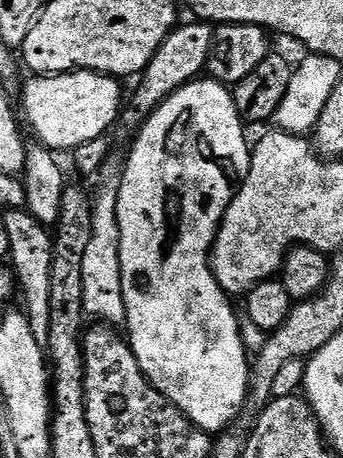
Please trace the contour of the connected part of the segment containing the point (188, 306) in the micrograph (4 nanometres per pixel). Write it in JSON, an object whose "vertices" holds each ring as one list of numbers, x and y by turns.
{"vertices":[[196,79,187,85,182,85,177,92,169,95,153,111,149,120,143,122,138,130,139,138,131,149,126,163,122,166,119,198,117,199,117,223,121,231,121,295,125,299,125,333,141,371,149,379,149,383,165,399,174,405,189,418,201,431,218,435,228,428,227,425,239,412,244,412,247,403,247,388,251,382,251,361,247,349,243,346,243,333,239,330,239,317,235,314,232,298,217,283,215,273,211,269,211,250,215,248,215,237,219,234,219,224,223,222,225,211,234,199,235,193,243,184,251,166,252,146,247,145,247,137,243,134,245,122,239,116,235,106,232,90,214,79]]}

